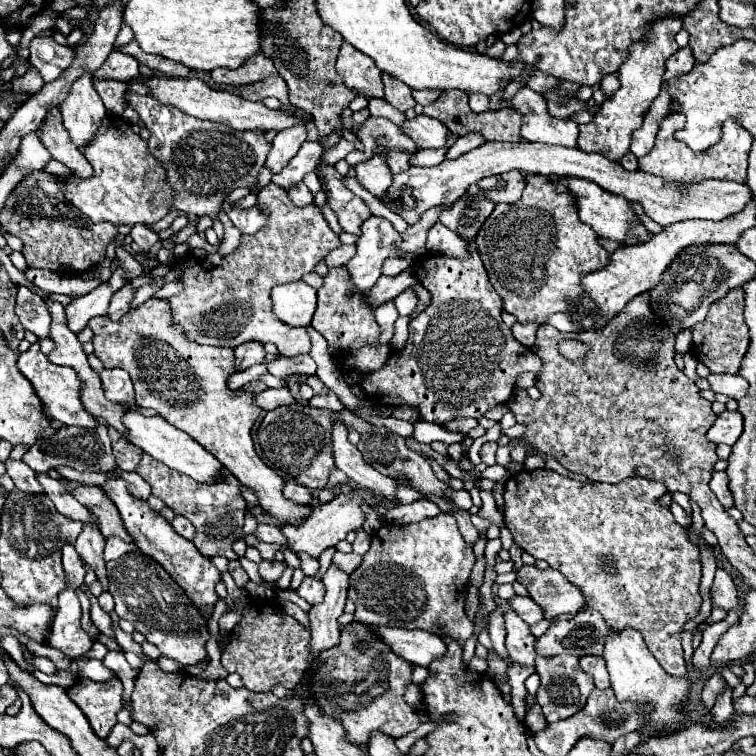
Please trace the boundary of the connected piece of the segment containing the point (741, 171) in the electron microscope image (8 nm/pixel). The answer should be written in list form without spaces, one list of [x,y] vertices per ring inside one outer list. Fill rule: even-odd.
[[[672,112],[660,123],[660,131],[656,135],[656,143],[652,151],[638,159],[638,169],[656,177],[662,177],[664,183],[682,183],[682,187],[690,187],[692,183],[702,183],[706,179],[732,179],[738,183],[746,183],[746,167],[748,167],[748,151],[752,147],[752,135],[736,123],[736,119],[728,119],[722,127],[722,139],[708,147],[706,151],[694,153],[686,143],[676,141],[672,137],[674,131],[682,129],[685,125],[685,117],[680,113]]]

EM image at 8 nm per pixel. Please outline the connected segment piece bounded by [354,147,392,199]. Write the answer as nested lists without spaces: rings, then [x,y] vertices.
[[[376,147],[376,155],[372,155],[362,163],[356,163],[354,171],[358,183],[378,199],[384,197],[388,187],[392,185],[392,173],[390,167],[386,165],[386,151],[378,153],[378,147]]]

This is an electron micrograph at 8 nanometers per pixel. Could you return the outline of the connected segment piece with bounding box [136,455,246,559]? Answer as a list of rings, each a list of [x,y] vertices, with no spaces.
[[[150,455],[142,457],[136,473],[152,485],[152,495],[160,495],[160,499],[170,509],[174,509],[176,513],[180,513],[192,521],[192,525],[196,527],[196,535],[194,535],[192,543],[204,557],[224,555],[226,559],[238,559],[232,545],[238,539],[238,535],[242,533],[246,501],[240,495],[240,483],[236,481],[234,475],[228,475],[226,481],[206,485],[206,483],[194,481],[192,477],[188,477],[180,471],[172,471],[170,467],[164,467],[160,461],[152,459]]]

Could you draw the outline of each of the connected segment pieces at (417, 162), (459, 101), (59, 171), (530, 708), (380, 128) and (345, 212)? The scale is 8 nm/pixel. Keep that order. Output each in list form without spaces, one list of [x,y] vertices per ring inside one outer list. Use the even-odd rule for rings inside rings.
[[[454,135],[452,139],[450,139],[450,143],[446,145],[446,147],[442,147],[442,149],[426,149],[426,151],[418,151],[418,153],[414,153],[412,157],[410,157],[410,165],[414,165],[414,167],[430,167],[430,165],[438,165],[440,161],[444,161],[444,153],[446,153],[446,149],[456,141],[458,137]]]
[[[444,91],[434,103],[430,103],[428,107],[424,107],[424,115],[434,117],[438,121],[442,121],[452,133],[456,135],[466,135],[466,133],[480,133],[486,141],[510,141],[516,143],[520,141],[520,125],[522,125],[522,115],[512,109],[512,107],[504,107],[500,111],[486,111],[486,113],[474,113],[468,107],[468,95],[464,91]]]
[[[51,159],[47,163],[43,171],[46,171],[48,173],[52,173],[58,176],[62,175],[67,178],[71,177],[71,171],[64,164],[60,163],[59,161],[56,161],[55,159]]]
[[[534,703],[534,705],[526,705],[526,717],[524,717],[524,725],[536,733],[536,731],[542,731],[544,727],[548,727],[548,721],[544,719],[544,713],[540,711],[540,705]]]
[[[368,117],[366,123],[356,131],[356,135],[370,153],[374,145],[386,145],[388,149],[398,149],[408,153],[416,151],[414,139],[404,135],[392,121],[384,117]]]
[[[320,163],[316,167],[316,173],[318,173],[320,183],[324,187],[326,203],[336,213],[342,229],[346,233],[360,235],[360,225],[372,215],[368,205],[346,187],[344,177],[336,171],[334,165]]]

